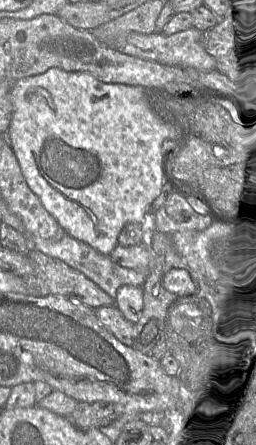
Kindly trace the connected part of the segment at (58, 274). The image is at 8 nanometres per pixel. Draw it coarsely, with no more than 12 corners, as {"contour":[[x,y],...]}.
{"contour":[[39,250],[21,277],[33,296],[64,296],[99,309],[115,299],[83,273]]}

